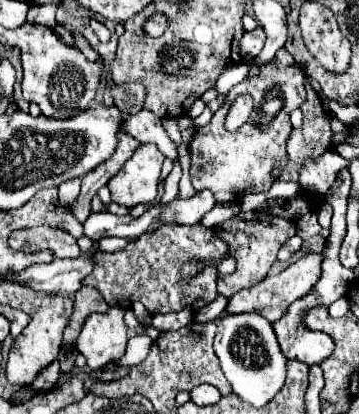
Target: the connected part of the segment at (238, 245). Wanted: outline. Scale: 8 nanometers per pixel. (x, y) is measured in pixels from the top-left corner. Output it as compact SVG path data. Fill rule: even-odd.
M240 212L238 216L222 222L220 226L212 228L224 242L228 242L230 250L226 252L226 258L232 256L236 260L236 270L230 276L220 276L218 274L218 294L224 298L232 298L236 292L250 288L258 284L270 270L270 266L276 260L276 254L280 246L296 234L296 226L292 220L278 218L278 216L266 216L258 212ZM258 250L260 250L260 260L258 260Z

